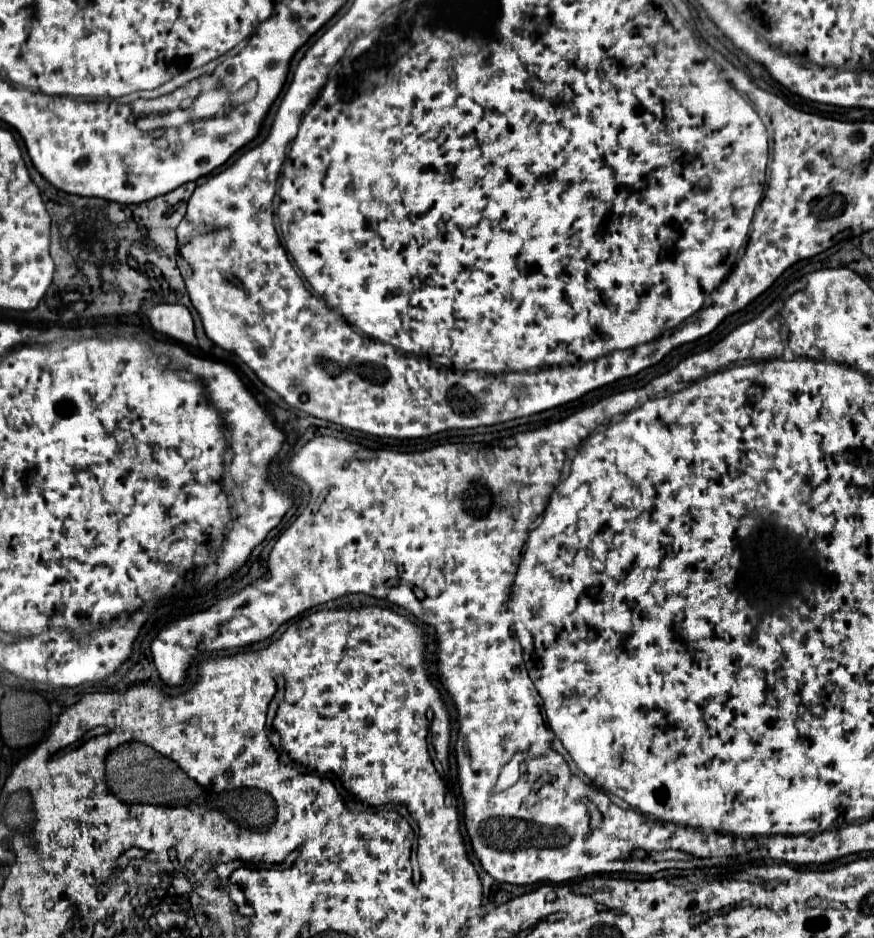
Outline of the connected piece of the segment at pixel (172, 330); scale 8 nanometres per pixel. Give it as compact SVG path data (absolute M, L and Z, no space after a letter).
M158 304L148 314L154 332L186 346L196 346L194 322L186 306L180 304Z

